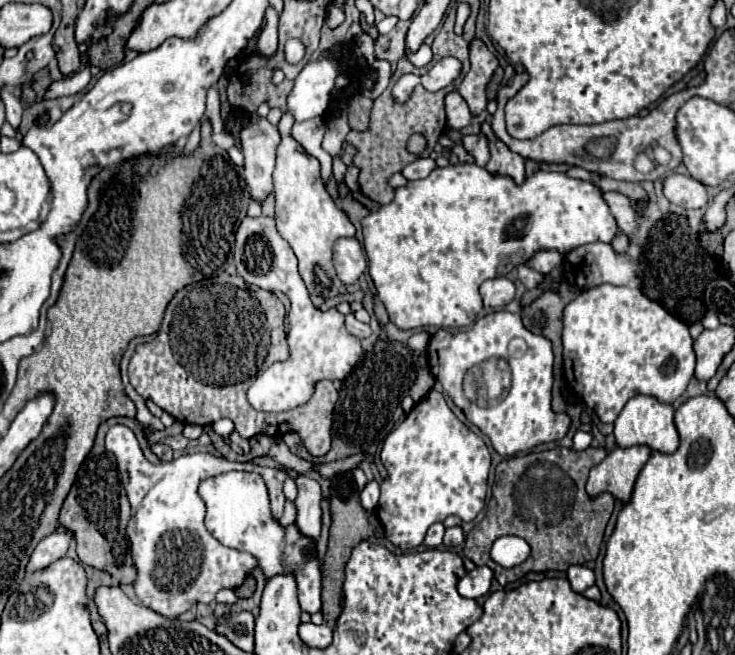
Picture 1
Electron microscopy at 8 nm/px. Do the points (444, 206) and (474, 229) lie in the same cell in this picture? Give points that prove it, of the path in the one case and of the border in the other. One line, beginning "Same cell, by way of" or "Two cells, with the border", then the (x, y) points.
Same cell, by way of (455, 219)

